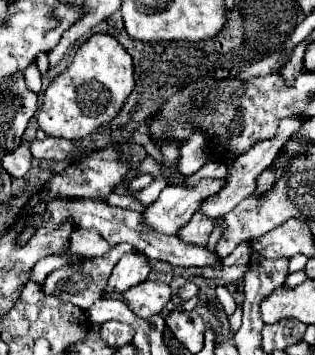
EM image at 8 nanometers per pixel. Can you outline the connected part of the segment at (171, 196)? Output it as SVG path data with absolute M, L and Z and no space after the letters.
M210 178L200 180L194 186L166 186L158 200L144 212L146 222L158 232L178 234L178 230L190 222L192 214L200 210L200 204L206 198L216 196L224 184L226 178Z

